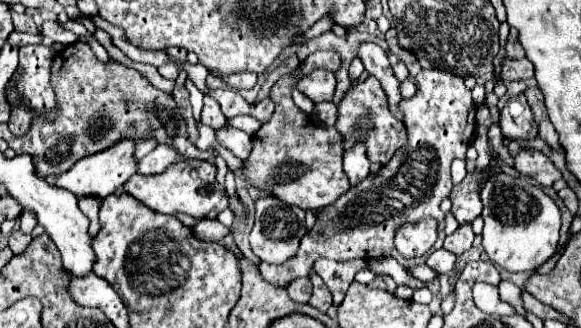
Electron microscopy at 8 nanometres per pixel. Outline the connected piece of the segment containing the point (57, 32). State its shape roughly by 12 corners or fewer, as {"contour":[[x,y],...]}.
{"contour":[[45,21],[41,33],[71,45],[77,41],[67,29],[57,21]]}

